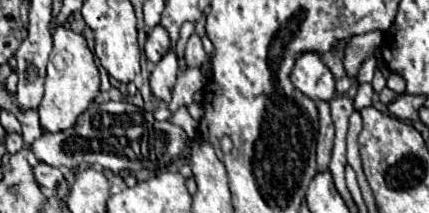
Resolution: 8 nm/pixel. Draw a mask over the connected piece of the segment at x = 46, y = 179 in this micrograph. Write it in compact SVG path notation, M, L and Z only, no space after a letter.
M41 161L35 165L35 177L37 177L37 183L47 189L55 189L63 181L63 173L57 167L51 167Z

